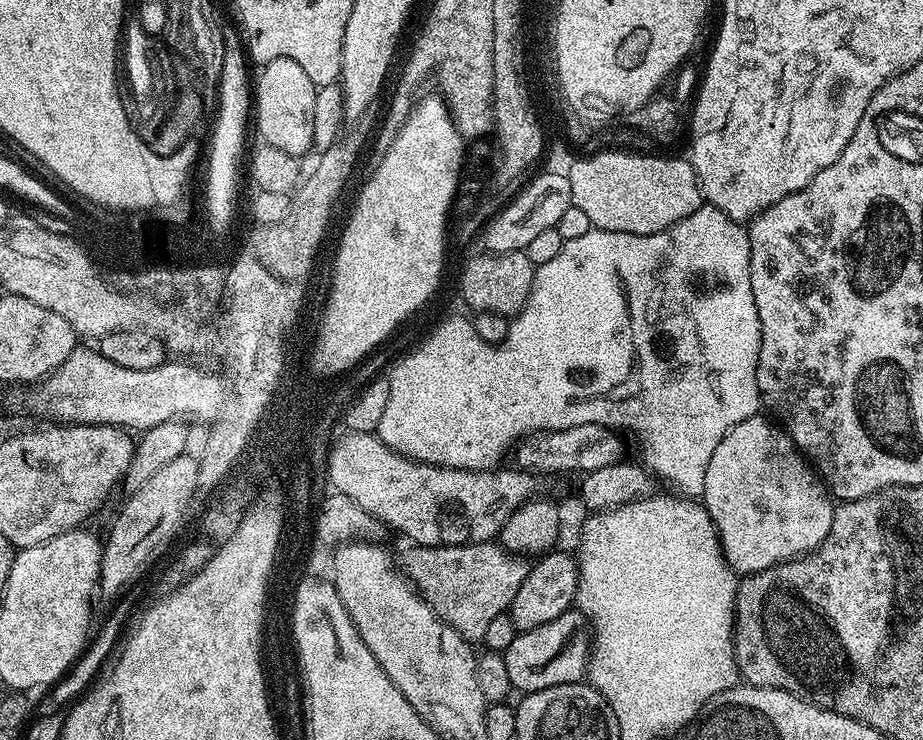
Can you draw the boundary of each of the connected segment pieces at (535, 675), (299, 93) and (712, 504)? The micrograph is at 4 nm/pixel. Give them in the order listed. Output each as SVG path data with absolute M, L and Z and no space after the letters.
M569 610L554 618L554 622L546 622L546 626L517 634L502 655L517 693L527 694L550 686L581 683L588 676L590 621L583 612Z
M274 58L269 64L259 69L260 77L254 80L254 124L260 131L260 140L270 146L278 146L278 150L286 150L286 154L297 158L304 158L307 152L313 151L314 138L314 108L318 85L310 82L306 70L298 66L290 58Z
M757 414L740 422L718 444L705 474L702 503L710 514L728 565L737 574L761 572L798 556L807 556L830 534L834 500L792 437L769 417Z

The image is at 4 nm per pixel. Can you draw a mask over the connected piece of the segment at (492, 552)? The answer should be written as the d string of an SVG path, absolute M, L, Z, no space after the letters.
M485 542L454 546L408 546L398 556L398 567L416 585L442 622L454 626L462 638L480 642L490 622L511 609L514 594L518 594L518 586L522 586L530 564L523 555L513 554L500 542Z

